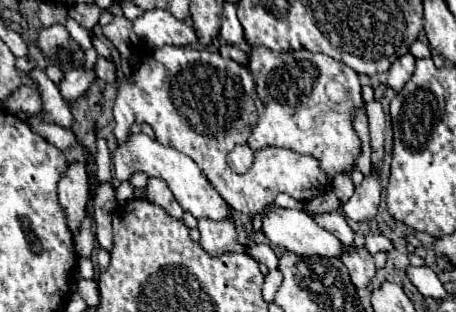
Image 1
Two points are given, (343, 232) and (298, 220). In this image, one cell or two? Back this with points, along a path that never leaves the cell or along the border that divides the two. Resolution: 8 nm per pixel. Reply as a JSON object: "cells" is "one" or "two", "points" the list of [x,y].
{"cells":"two","points":[[311,215],[317,222],[317,225],[335,235],[339,241],[342,241],[342,244]]}

